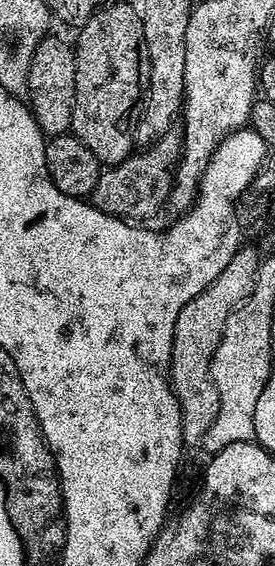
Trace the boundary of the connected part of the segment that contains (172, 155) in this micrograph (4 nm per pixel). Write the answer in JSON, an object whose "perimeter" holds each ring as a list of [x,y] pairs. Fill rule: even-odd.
{"perimeter":[[[171,128],[167,134],[160,136],[153,144],[147,145],[146,150],[135,152],[124,162],[118,165],[103,169],[96,180],[96,188],[91,192],[89,201],[93,209],[103,215],[111,214],[114,218],[131,218],[134,222],[146,222],[149,218],[154,218],[162,209],[167,209],[170,201],[170,189],[174,187],[174,171],[178,164],[178,159],[182,156],[182,136],[177,129]]]}

